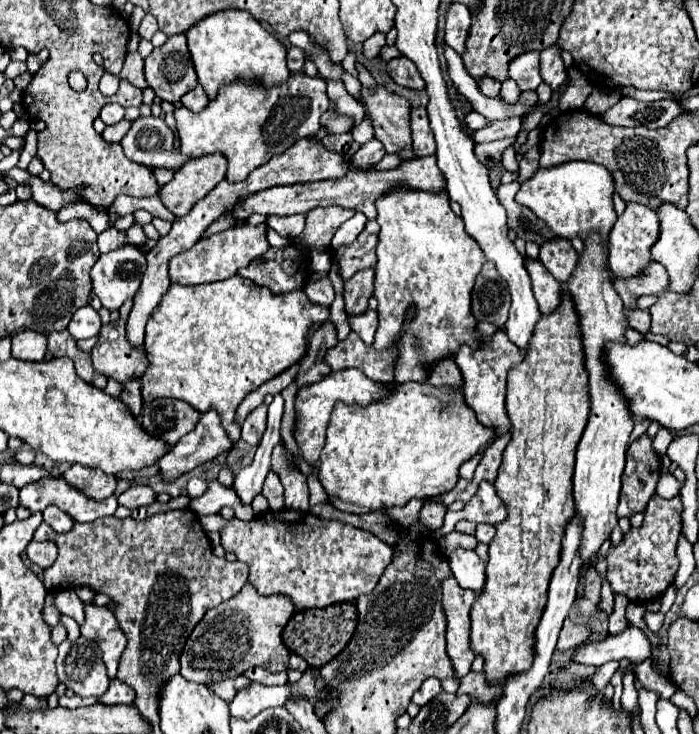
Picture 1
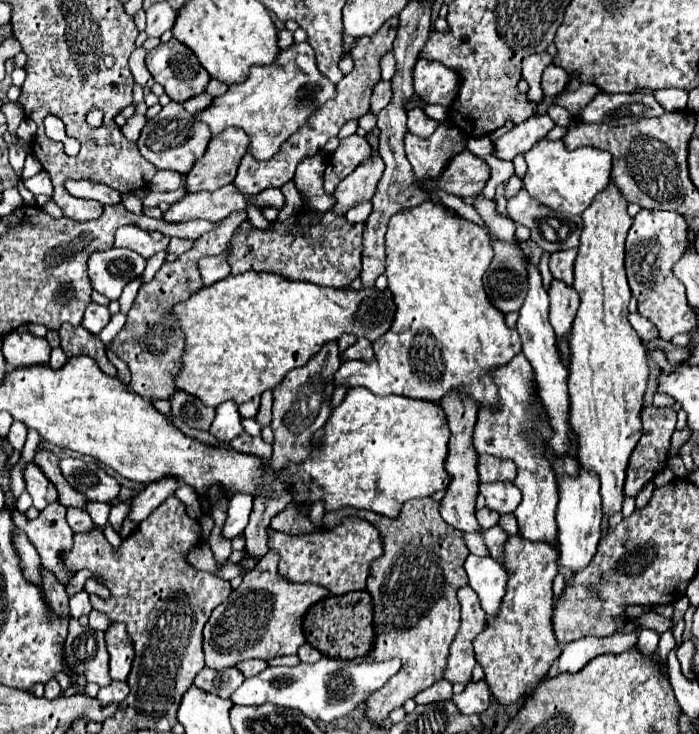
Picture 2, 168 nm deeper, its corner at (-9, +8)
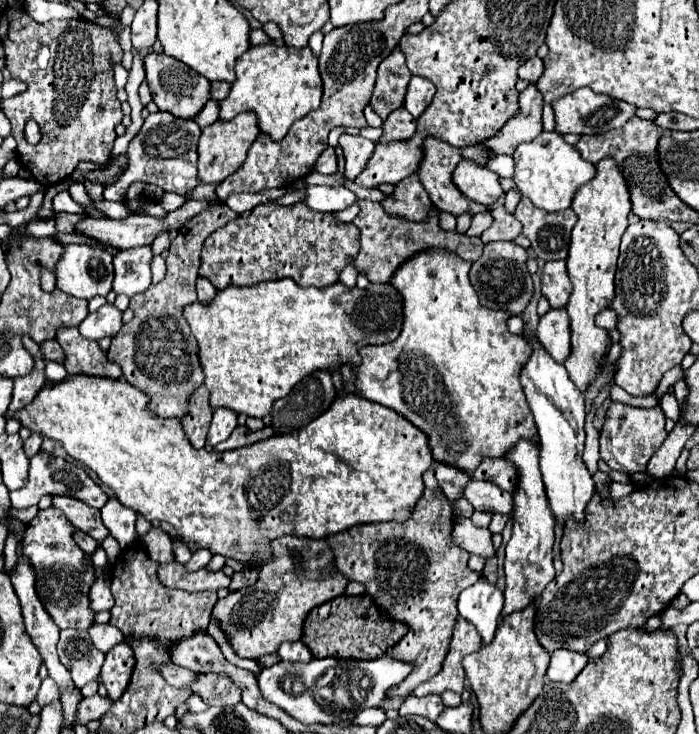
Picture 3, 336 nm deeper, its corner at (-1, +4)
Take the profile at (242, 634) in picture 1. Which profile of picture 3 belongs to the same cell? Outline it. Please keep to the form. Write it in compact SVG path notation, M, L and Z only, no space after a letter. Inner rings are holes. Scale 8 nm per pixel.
M281 536L271 540L271 560L259 570L259 580L253 586L241 588L231 592L227 598L221 598L215 608L211 618L221 624L221 630L227 634L229 642L233 644L233 650L239 658L261 658L265 654L275 654L283 642L297 642L301 638L303 630L303 620L307 614L315 608L321 606L335 596L341 596L347 584L347 578L335 570L335 556L333 550L327 546L325 540L313 540L313 538L299 538L299 536ZM291 550L301 550L303 554L303 564L293 566L293 560L289 556Z

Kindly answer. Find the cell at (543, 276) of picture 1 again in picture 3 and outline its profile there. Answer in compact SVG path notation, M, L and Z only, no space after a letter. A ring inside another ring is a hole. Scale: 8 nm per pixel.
M565 308L549 310L545 316L541 316L537 326L537 338L541 344L545 344L547 352L563 364L569 356L571 342L569 342L569 316Z

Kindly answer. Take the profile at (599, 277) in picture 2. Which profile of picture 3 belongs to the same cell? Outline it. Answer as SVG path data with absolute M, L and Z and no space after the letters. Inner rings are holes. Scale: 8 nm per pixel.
M605 158L597 164L597 174L595 178L585 184L585 188L581 188L581 192L577 192L577 196L573 198L573 212L577 214L577 224L573 228L571 234L571 246L569 246L569 256L567 256L567 274L571 278L573 284L573 292L569 296L567 302L567 314L571 320L571 354L565 360L565 368L569 372L571 382L577 386L577 390L581 394L587 394L589 386L593 384L593 380L601 374L603 370L603 360L609 352L611 346L611 338L609 332L605 328L595 326L595 316L609 308L609 304L615 298L615 268L617 268L617 256L619 256L619 242L623 232L627 230L627 214L631 212L631 204L629 204L629 192L625 188L625 180L621 180L621 172L617 172L617 166L613 162L613 158Z

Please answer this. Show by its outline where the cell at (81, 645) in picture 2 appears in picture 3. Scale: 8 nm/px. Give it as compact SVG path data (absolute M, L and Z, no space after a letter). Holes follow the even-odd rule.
M61 630L57 652L79 688L99 680L105 654L91 644L85 630Z

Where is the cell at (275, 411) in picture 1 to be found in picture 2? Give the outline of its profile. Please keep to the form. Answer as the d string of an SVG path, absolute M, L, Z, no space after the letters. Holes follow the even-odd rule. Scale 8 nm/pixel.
M235 494L229 500L227 520L225 520L223 528L221 528L223 538L233 540L233 538L243 534L243 530L247 528L247 522L249 522L251 506L253 506L253 496L249 496L249 494Z

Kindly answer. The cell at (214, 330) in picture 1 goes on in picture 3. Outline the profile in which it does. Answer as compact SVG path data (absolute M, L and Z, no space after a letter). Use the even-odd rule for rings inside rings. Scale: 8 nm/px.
M281 278L281 280L275 280L275 282L261 282L257 286L235 286L235 284L229 284L227 288L223 290L217 290L215 298L211 300L211 304L201 304L201 302L193 302L189 306L183 308L183 316L193 332L193 336L197 338L199 342L199 362L201 362L201 368L203 368L203 374L205 374L205 382L203 386L209 390L211 398L211 408L219 408L219 406L225 406L225 408L231 408L235 410L237 414L247 414L247 416L255 416L255 418L263 418L271 412L271 406L273 406L273 400L281 398L281 396L287 396L291 392L291 388L301 380L305 378L307 374L315 372L315 370L333 370L341 364L351 364L351 366L357 366L359 364L359 348L361 346L367 346L367 344L385 344L385 342L393 342L399 332L401 332L401 296L397 294L397 290L391 286L391 284L373 284L369 286L367 290L359 290L359 288L347 288L345 284L341 282L335 282L327 288L301 288L297 286L291 278Z

